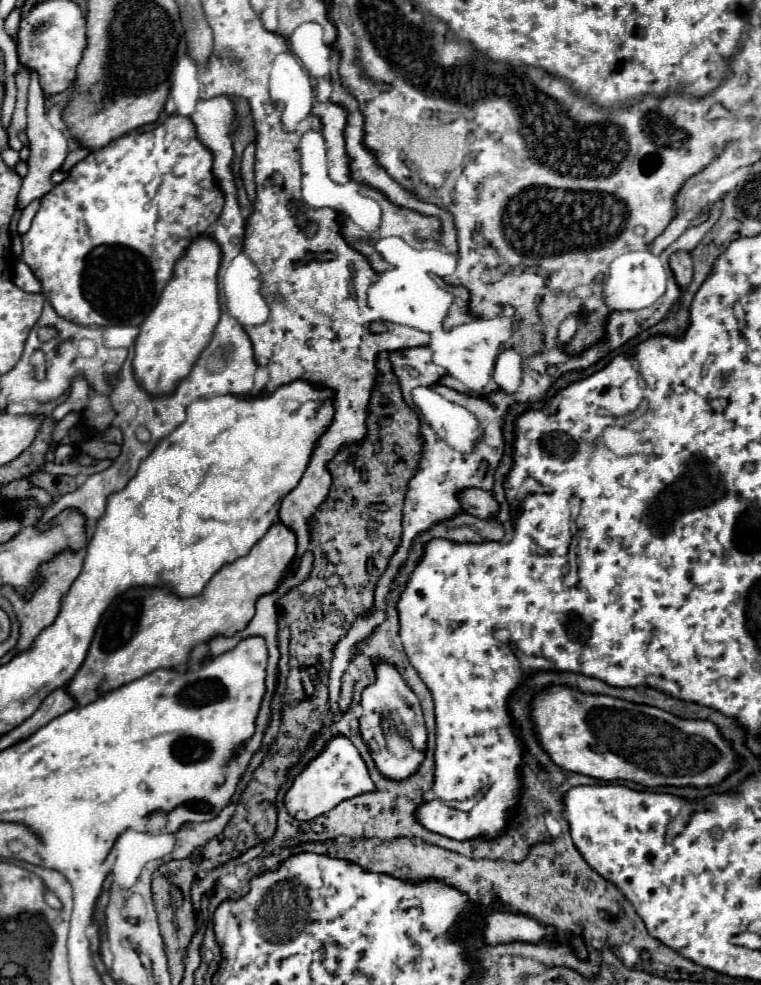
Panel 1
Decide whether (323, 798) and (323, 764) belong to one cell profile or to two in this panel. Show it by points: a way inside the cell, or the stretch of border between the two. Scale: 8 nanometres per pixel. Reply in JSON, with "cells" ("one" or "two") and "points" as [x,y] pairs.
{"cells":"one","points":[[323,781]]}

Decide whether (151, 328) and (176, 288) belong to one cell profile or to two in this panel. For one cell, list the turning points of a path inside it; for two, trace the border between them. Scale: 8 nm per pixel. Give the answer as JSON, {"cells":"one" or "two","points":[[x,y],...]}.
{"cells":"one","points":[[166,306]]}

